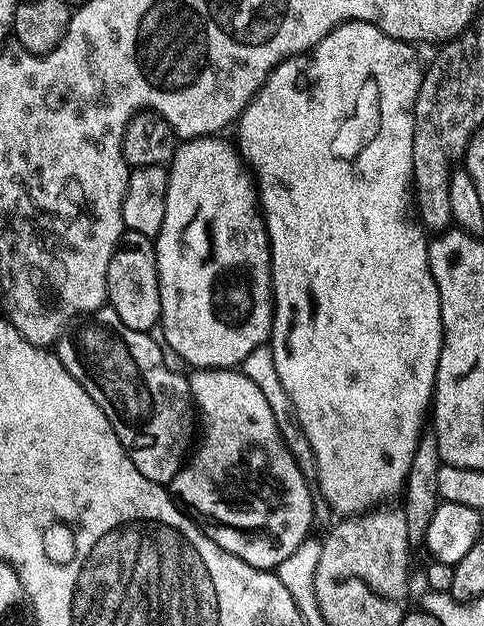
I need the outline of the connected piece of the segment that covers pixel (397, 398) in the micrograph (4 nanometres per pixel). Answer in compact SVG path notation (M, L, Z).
M342 22L312 50L306 54L294 54L276 66L237 119L237 153L253 175L259 209L263 212L271 245L271 296L275 315L271 321L269 345L273 364L277 364L277 376L281 376L281 385L285 392L289 392L289 400L293 400L293 412L297 412L305 436L309 436L313 456L317 456L318 493L339 516L358 514L382 501L385 494L402 491L409 464L413 464L413 452L425 424L431 396L435 393L437 360L443 347L441 300L427 259L429 238L413 209L411 177L415 101L424 71L424 67L419 66L415 50L412 43L397 40L368 22Z

